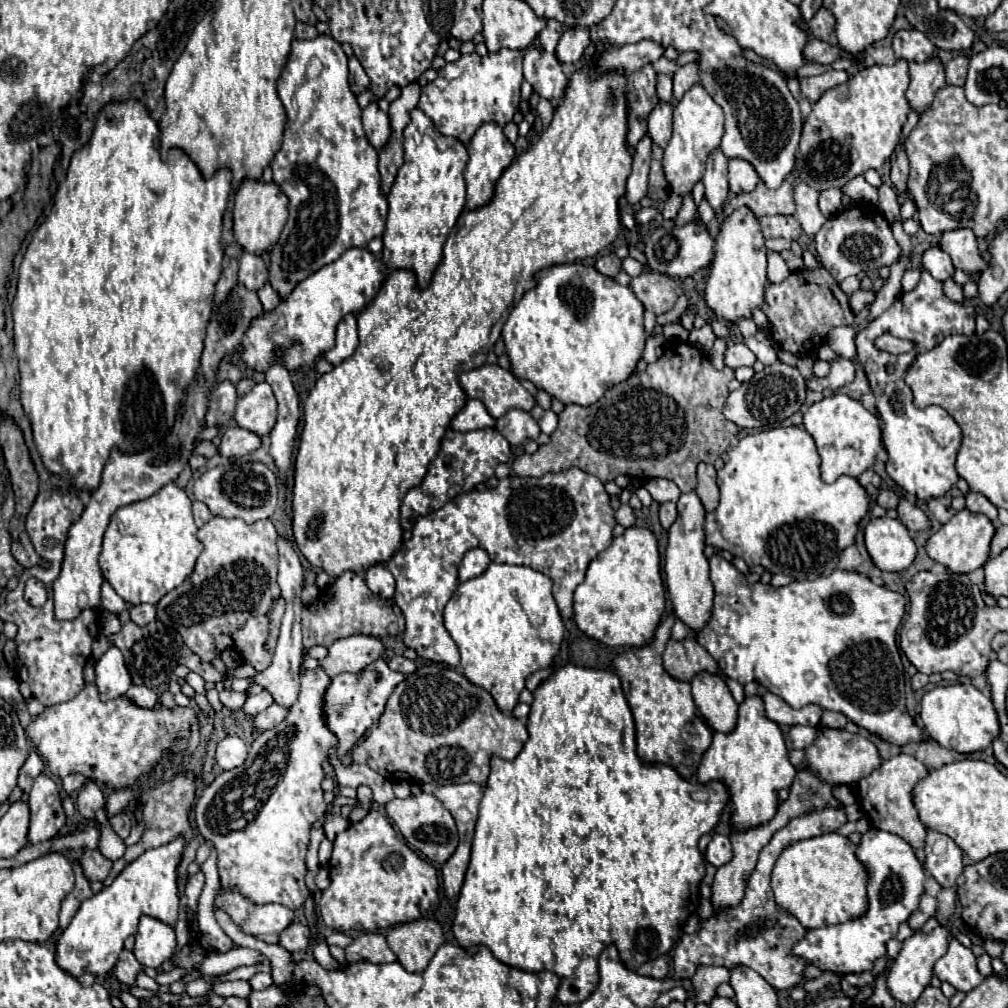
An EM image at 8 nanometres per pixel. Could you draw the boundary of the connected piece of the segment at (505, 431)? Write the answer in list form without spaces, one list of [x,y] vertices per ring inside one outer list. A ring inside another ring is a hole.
[[[510,409],[504,417],[496,421],[496,429],[510,445],[522,445],[532,439],[538,439],[540,435],[538,423],[532,419],[530,413],[522,409]]]

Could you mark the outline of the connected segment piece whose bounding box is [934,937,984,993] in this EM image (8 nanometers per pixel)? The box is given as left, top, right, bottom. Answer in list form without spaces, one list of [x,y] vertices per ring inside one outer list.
[[[954,937],[948,943],[946,955],[936,961],[934,975],[940,981],[948,981],[952,987],[956,987],[958,991],[964,991],[964,993],[972,991],[974,987],[978,987],[984,981],[984,977],[976,969],[976,957],[974,957],[972,949],[960,945]]]

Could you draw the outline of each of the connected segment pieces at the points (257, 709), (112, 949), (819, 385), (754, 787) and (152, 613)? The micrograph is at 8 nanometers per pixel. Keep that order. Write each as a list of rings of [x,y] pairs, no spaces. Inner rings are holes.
[[[262,691],[262,693],[250,697],[250,699],[244,703],[244,711],[246,711],[246,715],[258,715],[258,713],[262,713],[264,709],[268,709],[272,703],[274,703],[274,699],[270,697],[270,693]]]
[[[178,835],[174,841],[146,849],[138,859],[130,861],[122,873],[112,881],[110,887],[104,887],[100,893],[86,899],[66,931],[62,931],[56,945],[56,963],[68,971],[72,977],[82,973],[92,973],[96,977],[108,975],[118,955],[124,947],[126,937],[136,933],[138,919],[142,915],[152,915],[164,923],[176,925],[178,921],[178,865],[186,839]]]
[[[836,359],[832,361],[832,369],[830,375],[824,379],[810,379],[810,389],[812,391],[824,391],[824,389],[832,389],[836,391],[838,387],[848,385],[854,379],[854,365],[848,359]]]
[[[746,695],[738,705],[738,723],[730,733],[714,733],[712,745],[698,767],[698,781],[720,779],[730,789],[732,827],[738,831],[768,823],[778,809],[778,789],[788,787],[796,775],[790,763],[782,729],[764,713],[764,701],[758,695]]]
[[[150,603],[134,605],[134,607],[130,609],[130,619],[132,619],[136,625],[148,625],[150,621],[156,619],[156,605],[150,605]]]

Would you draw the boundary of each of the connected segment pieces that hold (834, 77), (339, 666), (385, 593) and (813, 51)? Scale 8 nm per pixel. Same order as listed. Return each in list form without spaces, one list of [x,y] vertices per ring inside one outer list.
[[[828,69],[826,73],[820,73],[816,77],[804,77],[804,79],[800,79],[800,89],[802,89],[802,95],[810,103],[816,103],[828,89],[844,83],[846,79],[848,79],[848,73],[846,71]]]
[[[352,635],[346,639],[338,639],[328,649],[328,657],[318,661],[312,657],[304,657],[306,669],[322,667],[330,677],[336,677],[338,673],[350,671],[360,673],[366,669],[366,665],[378,661],[384,655],[384,643],[378,637],[366,637],[366,635]]]
[[[376,563],[376,565],[368,567],[366,583],[374,595],[380,595],[384,599],[390,599],[394,595],[394,589],[396,589],[394,575],[390,573],[390,569],[384,563]]]
[[[812,39],[806,49],[804,55],[810,63],[824,63],[824,65],[832,65],[834,61],[840,59],[840,47],[838,45],[830,45],[828,41],[818,41]]]

